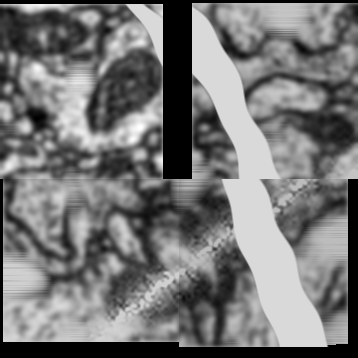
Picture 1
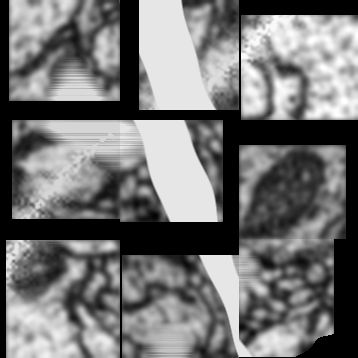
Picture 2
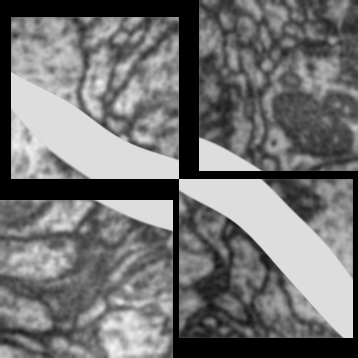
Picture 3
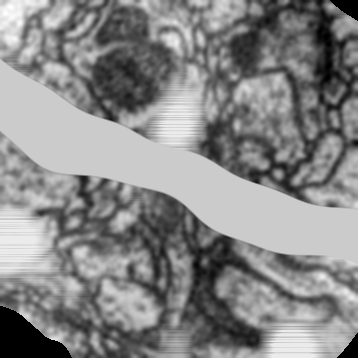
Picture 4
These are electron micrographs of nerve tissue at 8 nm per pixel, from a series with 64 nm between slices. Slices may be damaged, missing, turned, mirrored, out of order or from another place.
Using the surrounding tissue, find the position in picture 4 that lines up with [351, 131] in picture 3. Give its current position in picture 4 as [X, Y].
[95, 57]

